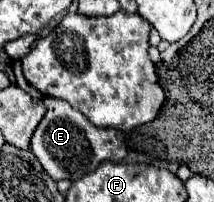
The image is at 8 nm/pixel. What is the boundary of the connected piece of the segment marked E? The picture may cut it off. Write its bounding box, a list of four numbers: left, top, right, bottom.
[29,98,127,180]

